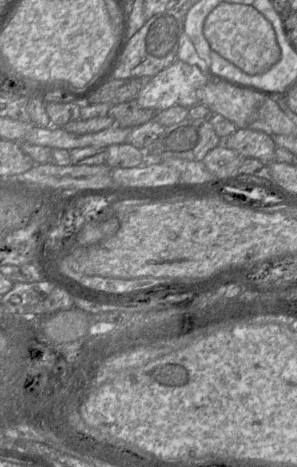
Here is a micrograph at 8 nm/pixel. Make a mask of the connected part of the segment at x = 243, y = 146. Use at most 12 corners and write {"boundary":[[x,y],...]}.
{"boundary":[[237,129],[223,144],[242,158],[275,161],[271,136]]}

